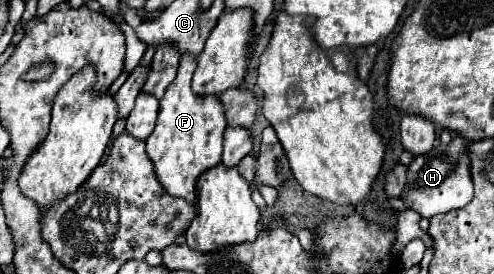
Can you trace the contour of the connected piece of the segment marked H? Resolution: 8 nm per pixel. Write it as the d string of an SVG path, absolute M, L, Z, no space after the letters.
M454 135L448 145L440 143L428 155L418 155L408 167L408 185L402 201L426 219L438 213L466 207L472 201L472 193L474 193L468 145L470 145L468 139L464 139L462 135Z

